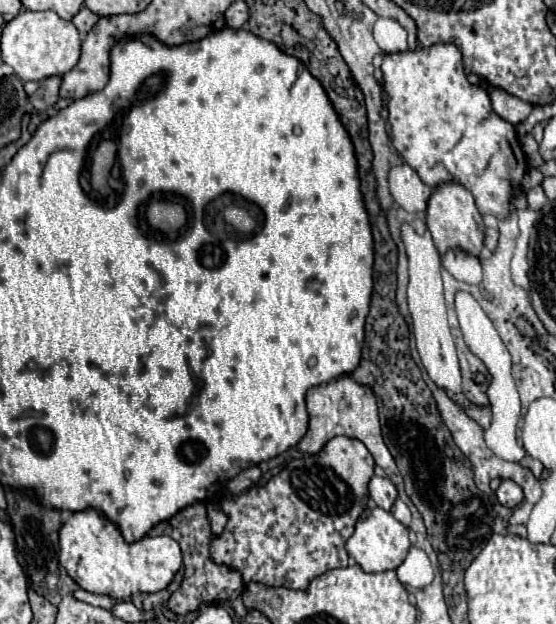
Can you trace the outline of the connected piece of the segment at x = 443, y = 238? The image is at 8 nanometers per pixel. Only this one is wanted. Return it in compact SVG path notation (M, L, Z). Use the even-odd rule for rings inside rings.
M458 182L440 184L428 200L426 216L428 216L428 230L434 238L440 256L444 256L448 250L462 250L476 258L480 256L480 250L484 246L484 222L474 204L472 194L464 186L460 186Z

